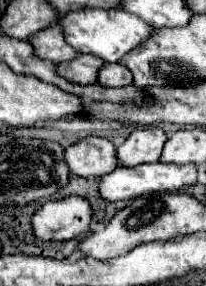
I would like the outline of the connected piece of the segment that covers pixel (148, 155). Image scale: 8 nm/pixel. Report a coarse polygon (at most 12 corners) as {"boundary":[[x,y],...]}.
{"boundary":[[135,128],[117,148],[123,166],[159,162],[167,136]]}

